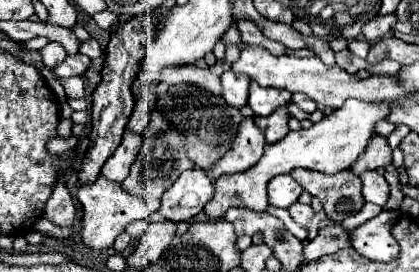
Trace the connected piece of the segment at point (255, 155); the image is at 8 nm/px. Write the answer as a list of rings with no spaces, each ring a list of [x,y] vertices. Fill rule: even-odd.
[[[251,117],[243,119],[239,125],[239,135],[237,135],[233,147],[225,153],[225,157],[221,157],[221,161],[217,161],[207,171],[207,175],[215,181],[223,173],[247,171],[261,159],[265,145],[267,145],[265,135],[261,133],[261,129],[257,129],[255,121]]]

